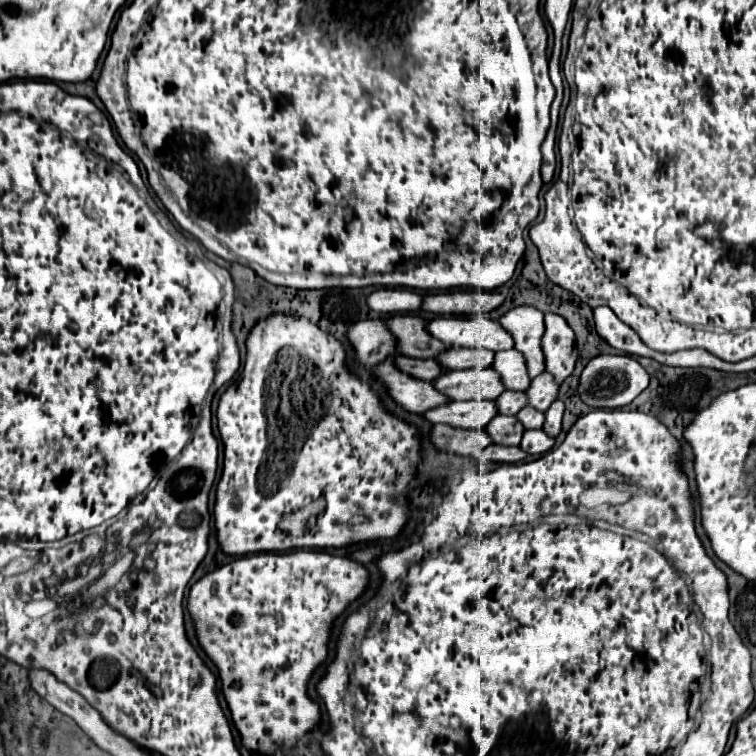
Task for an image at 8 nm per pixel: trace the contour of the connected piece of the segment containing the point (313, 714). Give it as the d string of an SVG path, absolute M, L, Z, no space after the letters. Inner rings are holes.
M294 550L286 554L252 554L238 558L204 578L188 594L188 612L192 616L196 638L214 662L222 682L222 694L228 702L232 722L240 732L242 746L270 754L274 746L294 750L304 734L320 724L320 704L308 696L308 682L314 670L328 658L328 642L336 618L358 600L370 584L370 572L350 558L328 552Z

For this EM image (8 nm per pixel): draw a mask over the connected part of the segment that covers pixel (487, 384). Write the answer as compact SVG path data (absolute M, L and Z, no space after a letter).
M492 368L450 370L434 380L434 388L452 400L496 400L506 390Z

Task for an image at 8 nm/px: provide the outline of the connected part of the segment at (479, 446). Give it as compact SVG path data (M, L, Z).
M436 424L430 434L436 448L450 454L468 456L476 450L484 450L492 444L492 438L486 436L486 430L462 430L446 424Z

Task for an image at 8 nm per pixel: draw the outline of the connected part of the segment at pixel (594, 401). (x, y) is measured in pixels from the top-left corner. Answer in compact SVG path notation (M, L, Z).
M602 354L588 362L580 376L580 398L592 408L622 408L630 404L650 384L648 372L630 356Z

